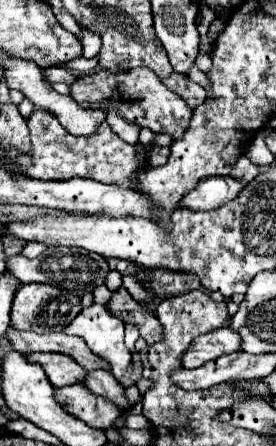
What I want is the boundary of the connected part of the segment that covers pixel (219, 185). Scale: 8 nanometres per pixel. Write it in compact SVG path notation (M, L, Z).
M206 178L202 182L196 184L196 188L192 188L190 192L186 192L180 202L178 208L188 208L188 210L214 210L218 206L224 206L226 202L230 202L232 198L236 198L236 194L242 190L244 186L240 182L236 182L234 178Z

